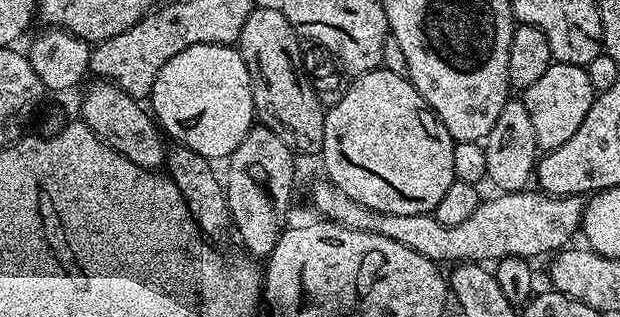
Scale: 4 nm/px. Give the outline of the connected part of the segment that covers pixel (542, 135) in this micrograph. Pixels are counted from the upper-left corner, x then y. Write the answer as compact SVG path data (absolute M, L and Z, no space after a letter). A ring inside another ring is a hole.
M554 62L548 67L546 74L542 74L538 82L534 82L534 86L523 89L522 99L534 126L537 149L545 153L562 146L562 142L570 142L570 137L576 133L578 126L586 122L586 113L594 99L594 89L587 67Z

